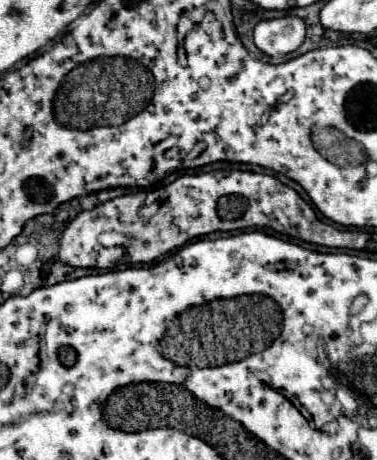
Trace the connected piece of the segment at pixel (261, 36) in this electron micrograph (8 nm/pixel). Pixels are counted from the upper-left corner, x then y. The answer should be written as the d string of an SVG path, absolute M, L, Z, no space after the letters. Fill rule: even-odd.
M279 17L259 21L255 25L255 45L271 55L287 55L301 47L305 41L305 23L299 17Z

